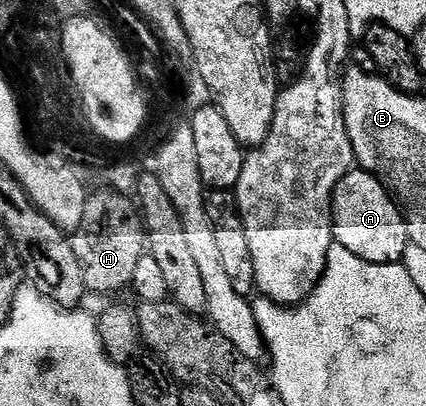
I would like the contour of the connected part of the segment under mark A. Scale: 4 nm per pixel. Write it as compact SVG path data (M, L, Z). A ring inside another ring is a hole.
M352 169L345 177L341 177L341 181L335 186L335 193L331 197L331 217L334 225L334 242L338 246L349 249L349 253L370 263L397 263L402 260L409 242L407 222L403 220L403 212L383 188L381 181L372 177L368 171Z

